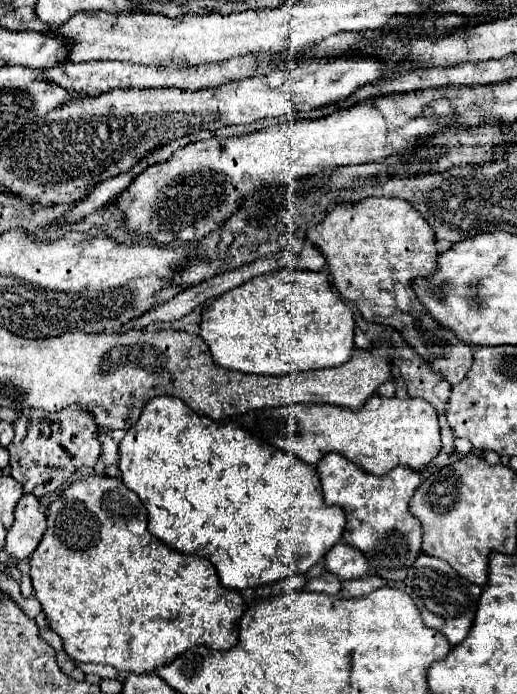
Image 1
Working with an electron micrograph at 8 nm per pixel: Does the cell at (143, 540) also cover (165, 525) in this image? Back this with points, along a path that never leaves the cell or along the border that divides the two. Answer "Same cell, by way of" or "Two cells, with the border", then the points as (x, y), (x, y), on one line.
Two cells, with the border (126, 486), (138, 495), (140, 502), (146, 508), (148, 530), (158, 540), (161, 540), (164, 544), (178, 552), (203, 556), (208, 560)

